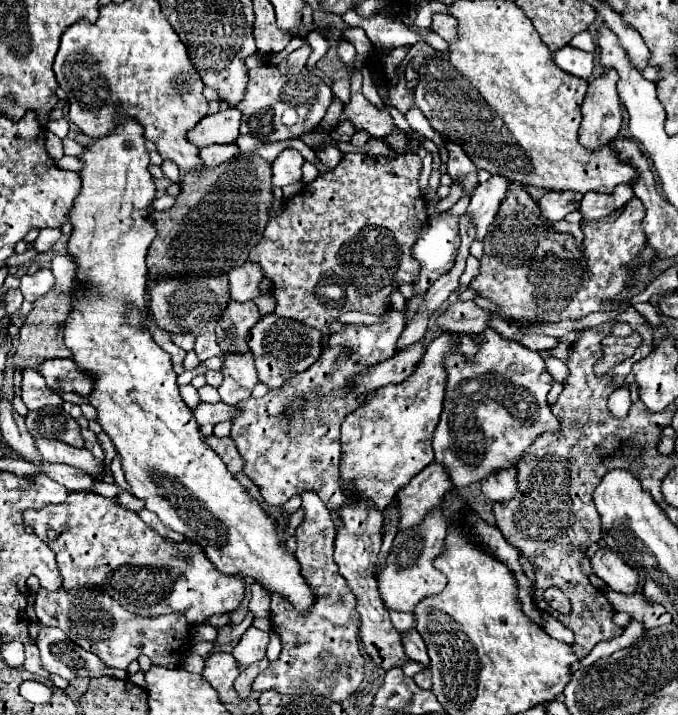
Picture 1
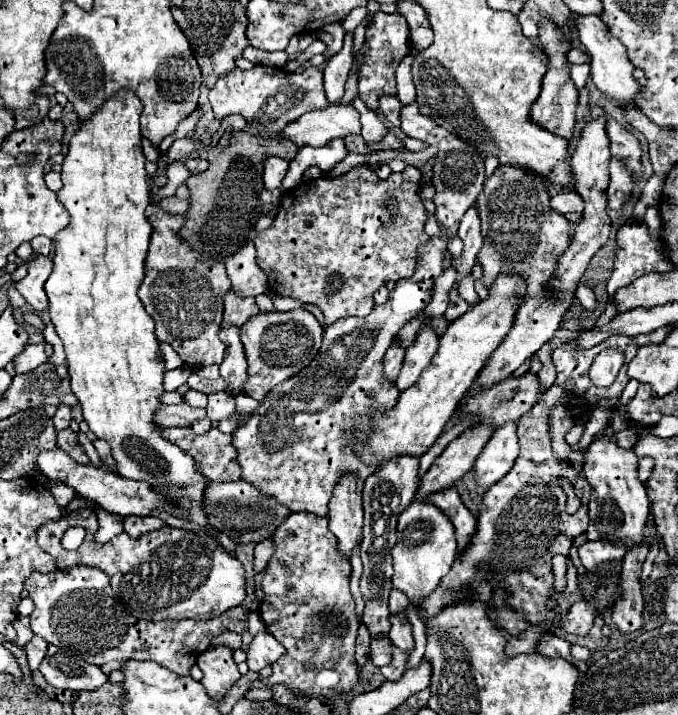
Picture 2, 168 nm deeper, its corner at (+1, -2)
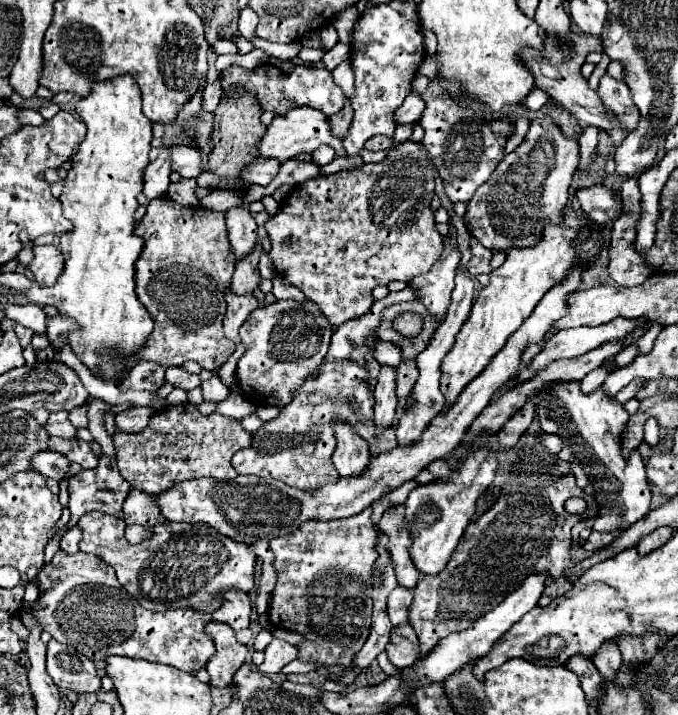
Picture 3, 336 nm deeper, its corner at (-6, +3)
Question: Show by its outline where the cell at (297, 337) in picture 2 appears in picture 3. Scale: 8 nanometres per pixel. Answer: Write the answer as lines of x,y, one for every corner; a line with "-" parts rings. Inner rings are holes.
275,301
257,307
239,331
247,349
237,363
237,383
243,395
255,405
287,405
299,385
321,365
331,333
329,319
311,301

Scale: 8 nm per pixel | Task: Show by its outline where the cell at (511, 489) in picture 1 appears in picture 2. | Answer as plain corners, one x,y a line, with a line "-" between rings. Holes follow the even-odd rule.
506,422
498,430
494,430
492,438
480,452
474,470
476,480
482,488
494,486
506,472
514,466
518,458
518,438
516,438
516,422

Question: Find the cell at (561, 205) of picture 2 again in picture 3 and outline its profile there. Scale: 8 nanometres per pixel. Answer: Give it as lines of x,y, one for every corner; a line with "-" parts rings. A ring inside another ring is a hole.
593,185
587,189
577,189
573,197
581,203
581,209
593,217
593,221
605,225
615,215
621,213
621,205
617,205
617,199
613,191
605,185

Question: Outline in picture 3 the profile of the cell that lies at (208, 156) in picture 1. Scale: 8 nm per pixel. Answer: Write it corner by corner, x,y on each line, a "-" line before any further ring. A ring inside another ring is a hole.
195,147
173,149
173,171
181,173
181,177
199,177
203,171
203,163
205,153
197,151

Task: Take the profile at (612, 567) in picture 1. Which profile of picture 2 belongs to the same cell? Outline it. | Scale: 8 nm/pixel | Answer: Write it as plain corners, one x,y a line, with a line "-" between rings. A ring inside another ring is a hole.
586,542
578,548
580,552
580,560
584,564
586,570
596,570
600,564
606,564
606,562
612,562
612,560
620,560
624,556
624,548
620,546
614,546
614,544
608,544
608,542

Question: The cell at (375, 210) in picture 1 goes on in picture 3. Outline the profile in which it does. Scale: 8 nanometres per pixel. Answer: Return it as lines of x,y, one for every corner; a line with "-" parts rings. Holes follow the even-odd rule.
413,141
401,143
401,145
397,145
397,147
387,151
387,159
383,163
371,165
369,173
361,173
361,169
357,173
355,173
355,169
353,171
339,171
339,173
333,173
333,175
323,175
319,179
309,179
309,181
293,187
291,193
283,199
279,213
265,223
265,229
267,229
269,239
271,239
269,257
271,257
273,265
275,265
277,273
281,277
285,277
291,285
301,289
311,301
315,301
321,307
321,311
325,313
325,317
329,319
329,323
333,327
337,327
343,321
353,319
353,317
361,317
361,315
365,315
371,309
371,305
375,301
371,291
377,285
387,285
389,281
405,281
405,283
409,283
413,277
429,273
429,269
441,257
441,253
443,253
443,235
437,231
435,219
433,219
433,211
429,207
433,195
435,195
435,173
433,173
433,165
427,165
425,149
419,143
413,143

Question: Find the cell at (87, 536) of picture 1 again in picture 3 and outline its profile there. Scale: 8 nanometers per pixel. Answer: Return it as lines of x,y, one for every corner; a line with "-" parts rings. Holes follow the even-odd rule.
89,511
77,525
83,529
79,549
109,563
119,583
149,611
193,609
211,613
215,611
215,601
219,601
225,591
237,589
251,593
253,589
255,555
245,543
237,543
217,533
217,529
209,529
209,525
163,521
137,545
125,539
125,521
113,515

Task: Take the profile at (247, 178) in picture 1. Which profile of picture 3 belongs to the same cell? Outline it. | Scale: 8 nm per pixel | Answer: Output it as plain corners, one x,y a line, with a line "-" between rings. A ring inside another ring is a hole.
239,91
235,95
223,95
221,105
215,109
215,125
211,133
213,151
209,153
209,161
207,161
209,173
227,179
239,179
241,169
247,169
247,165
259,157
257,145
265,135
265,125
259,121
259,117
261,117
261,109
251,93

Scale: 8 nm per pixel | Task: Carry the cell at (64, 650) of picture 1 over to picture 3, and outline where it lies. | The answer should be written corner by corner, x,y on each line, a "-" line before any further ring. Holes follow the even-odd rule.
55,639
47,643
47,671
59,689
91,693
101,687
95,663
77,651
69,651

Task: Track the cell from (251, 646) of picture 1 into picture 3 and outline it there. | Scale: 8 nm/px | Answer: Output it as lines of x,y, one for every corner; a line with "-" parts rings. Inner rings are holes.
273,639
265,649
265,661
259,665
259,671
263,671
265,675
279,673
281,667
293,661
295,657
297,657
297,649
291,643
283,639

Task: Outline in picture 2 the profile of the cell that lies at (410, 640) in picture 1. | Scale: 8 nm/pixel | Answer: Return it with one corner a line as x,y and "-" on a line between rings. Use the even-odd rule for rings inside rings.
398,612
398,614
390,614
390,640
394,646
398,646
400,650
412,650
414,648
414,640
412,640
412,626
406,618
406,612

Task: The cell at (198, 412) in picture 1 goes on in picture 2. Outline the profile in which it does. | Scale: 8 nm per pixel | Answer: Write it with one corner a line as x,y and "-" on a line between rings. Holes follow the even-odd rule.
186,402
178,406
162,406
154,412
154,424
168,428
168,426
190,426
194,420
204,418
206,410
204,408
192,408
186,406

